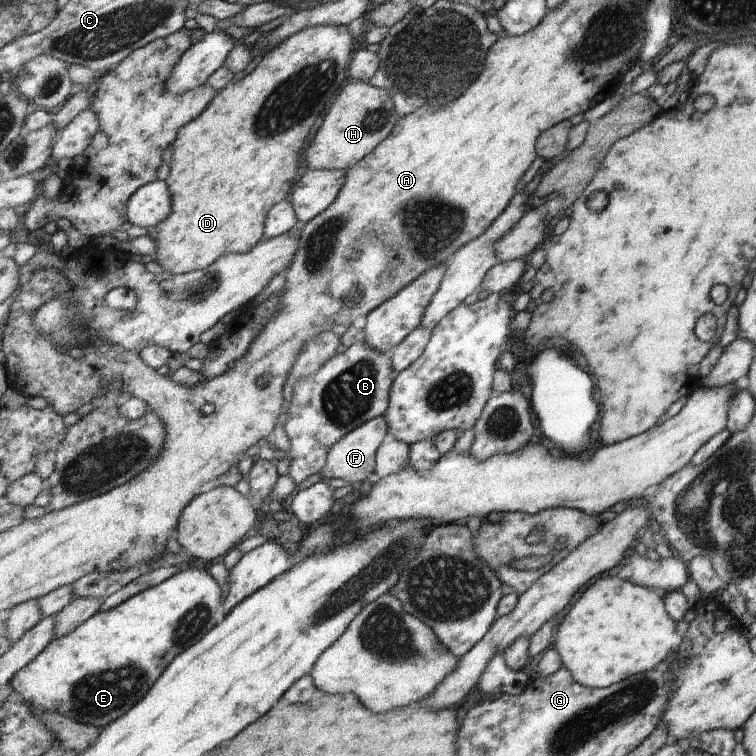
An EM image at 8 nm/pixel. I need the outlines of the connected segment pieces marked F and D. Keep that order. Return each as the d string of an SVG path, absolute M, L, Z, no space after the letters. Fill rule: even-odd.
M384 416L375 417L358 429L346 434L341 441L337 441L327 455L325 468L321 472L322 478L342 478L347 483L362 482L376 472L376 456L379 447L390 438L389 425Z
M317 25L310 26L309 29L303 29L273 47L262 57L260 63L242 79L220 90L215 95L214 100L211 101L211 104L201 113L201 116L179 131L177 140L171 148L170 173L165 180L171 188L174 202L173 212L166 221L158 224L159 232L155 236L156 260L164 267L165 272L180 275L206 269L208 266L213 265L218 258L229 253L248 253L254 246L266 239L266 218L273 206L278 205L285 199L289 199L292 188L296 183L295 180L297 180L297 174L301 172L301 167L299 166L301 150L303 150L303 146L305 146L305 142L307 142L307 138L311 134L311 128L315 126L319 116L327 110L327 104L340 93L341 88L344 88L343 82L349 78L349 62L352 62L353 50L355 50L355 40L349 33L347 25Z

